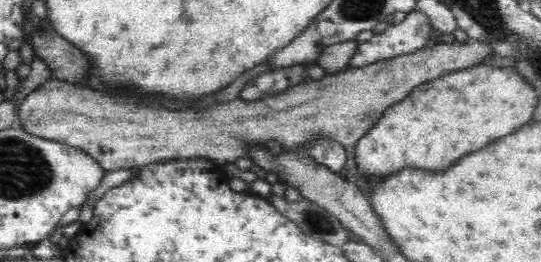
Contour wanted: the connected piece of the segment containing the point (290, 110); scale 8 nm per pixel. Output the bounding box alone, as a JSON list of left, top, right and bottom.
[17,39,492,172]

